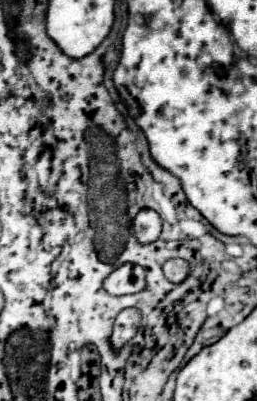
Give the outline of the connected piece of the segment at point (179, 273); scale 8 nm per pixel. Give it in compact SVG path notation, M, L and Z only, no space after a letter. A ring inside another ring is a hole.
M168 259L164 265L162 265L162 271L164 271L164 277L172 283L182 283L184 277L188 275L190 271L190 265L188 261L184 259Z

